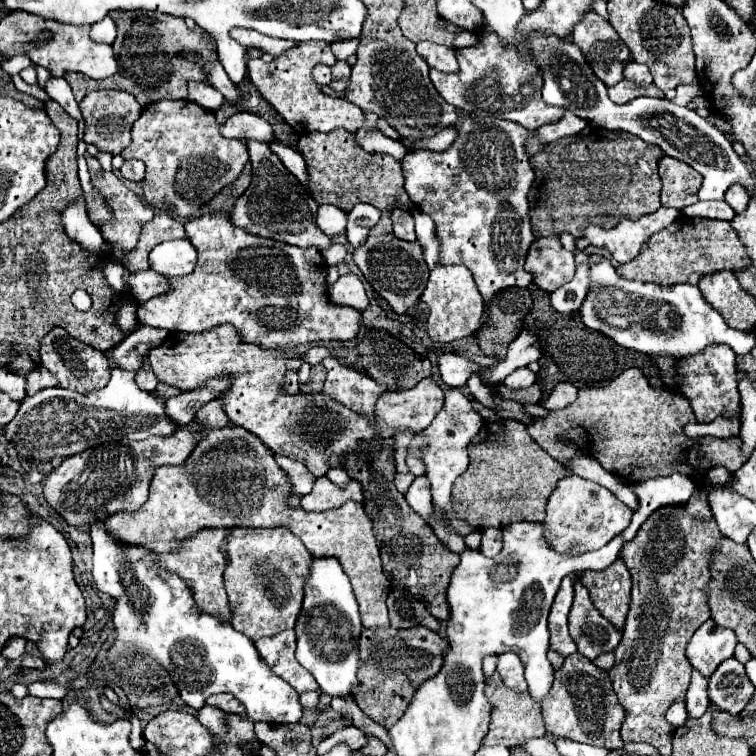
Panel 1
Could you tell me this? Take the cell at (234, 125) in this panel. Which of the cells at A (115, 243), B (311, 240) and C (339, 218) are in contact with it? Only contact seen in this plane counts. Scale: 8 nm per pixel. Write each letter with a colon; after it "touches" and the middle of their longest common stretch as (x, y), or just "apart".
A: apart
B: touches (258, 141)
C: apart

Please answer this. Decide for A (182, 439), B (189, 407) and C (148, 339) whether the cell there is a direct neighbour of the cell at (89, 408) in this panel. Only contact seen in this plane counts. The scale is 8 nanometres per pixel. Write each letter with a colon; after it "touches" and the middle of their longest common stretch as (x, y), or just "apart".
A: touches (121, 440)
B: touches (168, 417)
C: touches (122, 369)

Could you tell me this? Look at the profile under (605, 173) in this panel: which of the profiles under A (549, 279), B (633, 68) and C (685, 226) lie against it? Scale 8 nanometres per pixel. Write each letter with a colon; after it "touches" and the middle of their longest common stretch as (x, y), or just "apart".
A: touches (547, 235)
B: apart
C: apart

